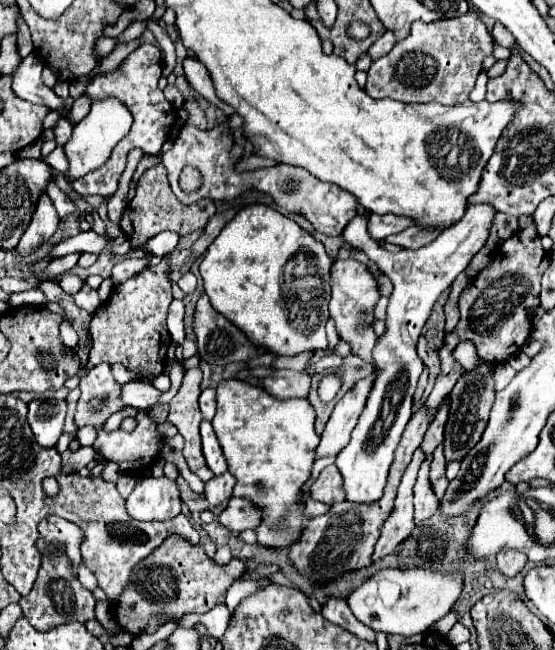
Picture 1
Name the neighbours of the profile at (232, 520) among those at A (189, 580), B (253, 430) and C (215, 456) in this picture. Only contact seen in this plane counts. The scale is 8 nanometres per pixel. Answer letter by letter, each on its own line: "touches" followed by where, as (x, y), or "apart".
A: apart
B: touches (254, 506)
C: apart

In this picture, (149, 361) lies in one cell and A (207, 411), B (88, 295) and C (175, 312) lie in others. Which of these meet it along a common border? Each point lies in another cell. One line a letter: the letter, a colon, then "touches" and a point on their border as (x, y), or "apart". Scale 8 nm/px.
A: apart
B: touches (97, 308)
C: touches (166, 319)

